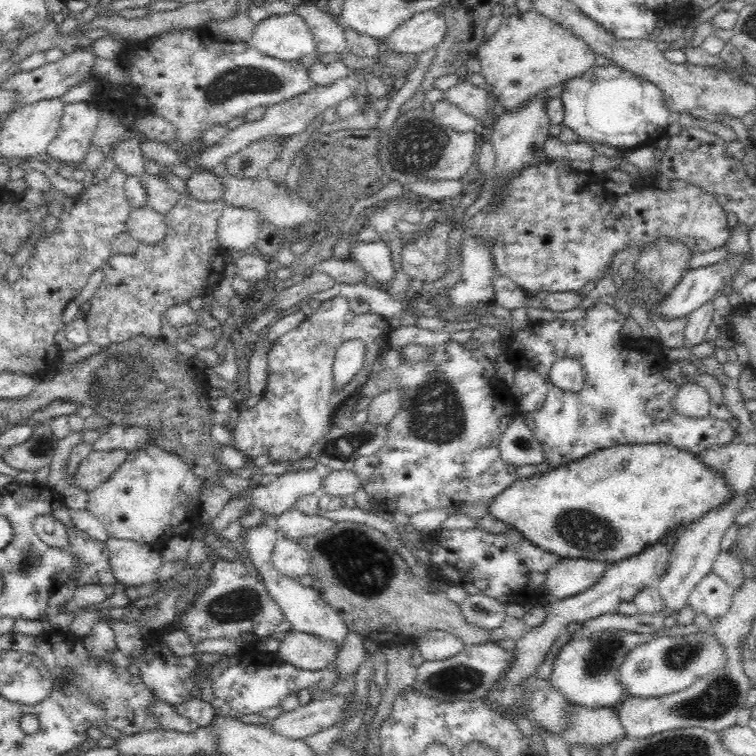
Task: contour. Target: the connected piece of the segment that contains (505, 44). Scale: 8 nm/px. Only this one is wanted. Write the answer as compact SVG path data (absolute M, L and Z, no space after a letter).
M534 9L505 18L494 36L490 40L484 40L475 52L475 57L481 64L481 78L486 78L487 84L491 84L491 92L506 110L518 108L547 88L562 86L566 81L580 76L587 68L595 65L597 56L583 40Z

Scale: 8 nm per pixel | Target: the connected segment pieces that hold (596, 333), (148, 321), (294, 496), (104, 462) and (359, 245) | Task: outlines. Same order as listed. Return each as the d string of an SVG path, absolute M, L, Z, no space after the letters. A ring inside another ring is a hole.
M605 300L588 308L584 320L538 321L522 330L516 330L507 340L507 358L518 367L535 370L547 382L544 404L538 410L526 413L525 421L532 434L540 441L550 468L581 459L598 449L621 444L666 444L689 453L701 454L716 444L726 444L737 438L734 427L727 420L714 416L682 415L670 407L670 400L674 398L679 387L672 379L666 380L662 377L662 370L669 364L669 361L664 359L663 346L646 337L634 339L623 336L621 330L624 321L621 310L616 309L610 300ZM561 358L575 358L580 362L584 371L585 387L579 393L565 393L551 383L551 365Z
M180 195L178 206L165 215L166 238L160 244L140 244L136 253L112 254L105 264L103 281L90 299L91 305L85 315L89 342L100 347L143 335L159 338L161 315L170 306L187 303L190 298L209 298L213 288L222 280L226 265L226 251L218 240L218 220L225 208L225 202L200 202L189 196Z
M316 463L313 469L286 472L277 476L267 486L253 482L246 494L250 500L249 509L264 510L276 518L294 508L299 498L317 494L321 490L323 479L330 472L330 468Z
M125 448L108 451L92 451L80 463L74 476L76 486L92 492L99 484L104 483L127 459L129 452Z
M355 242L350 247L350 258L353 258L370 275L374 282L390 282L394 278L391 249L387 243Z

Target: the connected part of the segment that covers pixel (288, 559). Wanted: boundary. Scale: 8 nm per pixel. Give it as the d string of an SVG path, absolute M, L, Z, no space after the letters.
M279 537L271 558L275 567L290 578L300 579L305 574L309 574L310 554L302 549L296 541Z

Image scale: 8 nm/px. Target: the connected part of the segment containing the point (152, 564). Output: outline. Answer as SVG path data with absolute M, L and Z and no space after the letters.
M108 537L106 548L115 579L126 587L138 588L140 585L152 583L163 565L161 552L155 552L145 542Z

